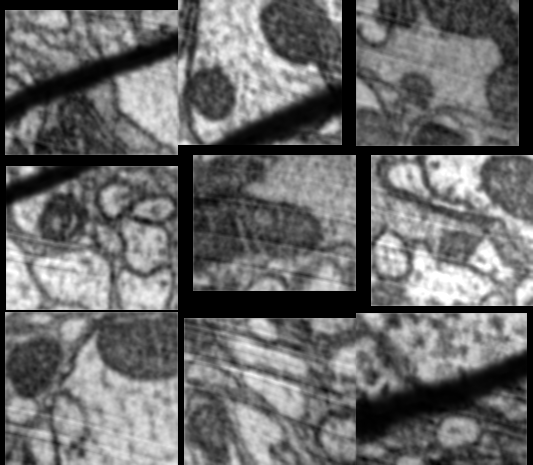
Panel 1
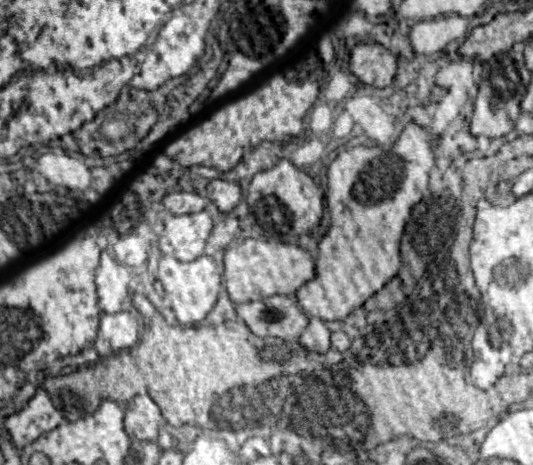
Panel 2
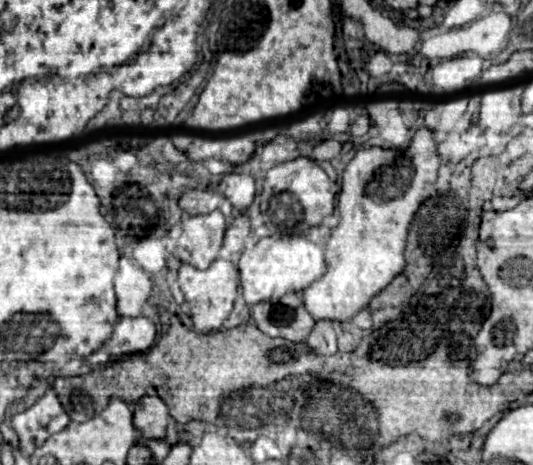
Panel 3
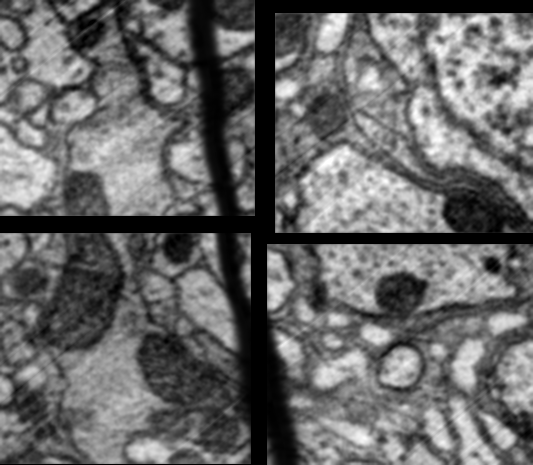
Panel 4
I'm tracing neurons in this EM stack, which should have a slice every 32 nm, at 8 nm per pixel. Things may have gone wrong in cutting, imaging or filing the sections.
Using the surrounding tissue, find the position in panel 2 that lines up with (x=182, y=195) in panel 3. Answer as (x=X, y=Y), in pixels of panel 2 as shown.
(x=168, y=196)

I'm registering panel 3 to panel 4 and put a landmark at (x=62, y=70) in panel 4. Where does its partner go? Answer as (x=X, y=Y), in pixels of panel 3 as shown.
(x=116, y=428)

